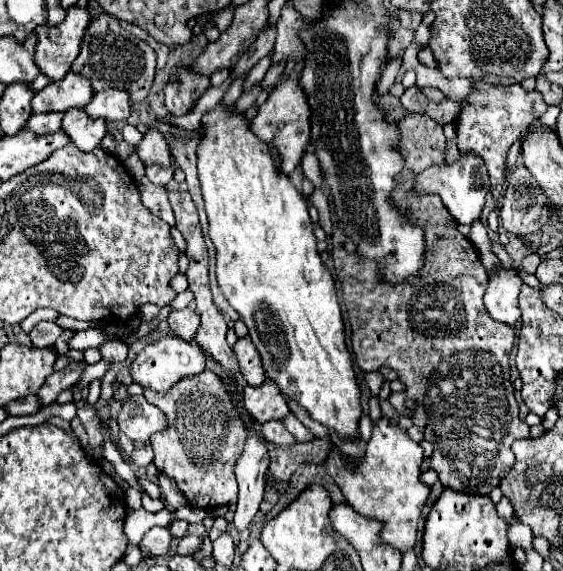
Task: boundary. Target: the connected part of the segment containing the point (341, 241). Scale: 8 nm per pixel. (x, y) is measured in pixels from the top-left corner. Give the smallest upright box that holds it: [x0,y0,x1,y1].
[333,194,529,494]

